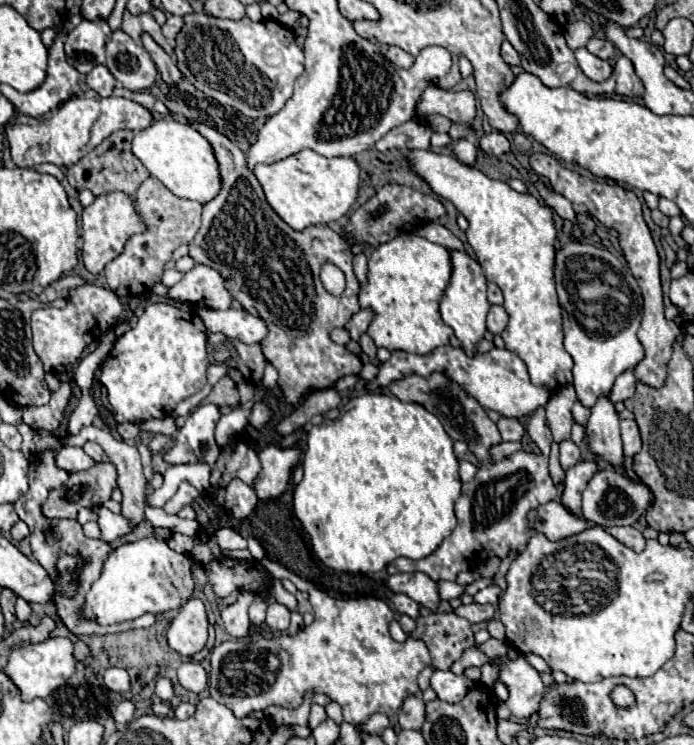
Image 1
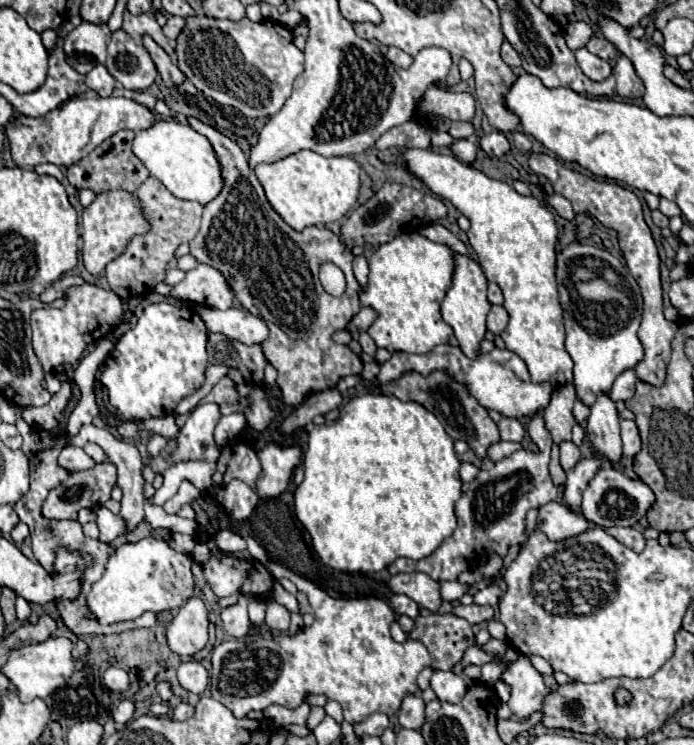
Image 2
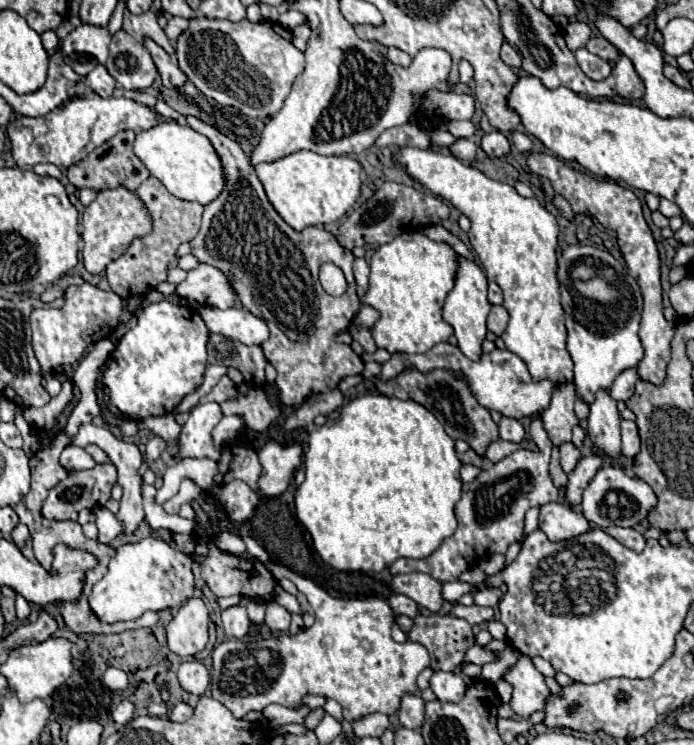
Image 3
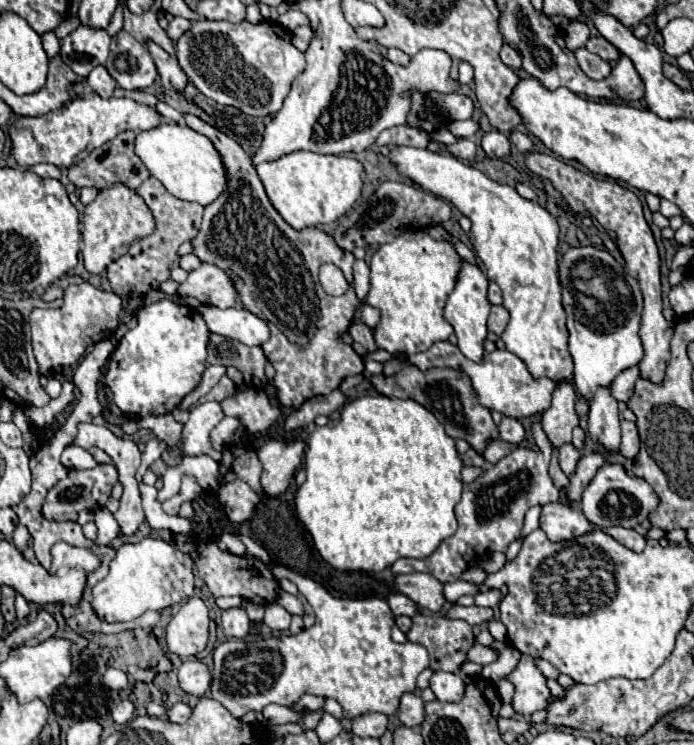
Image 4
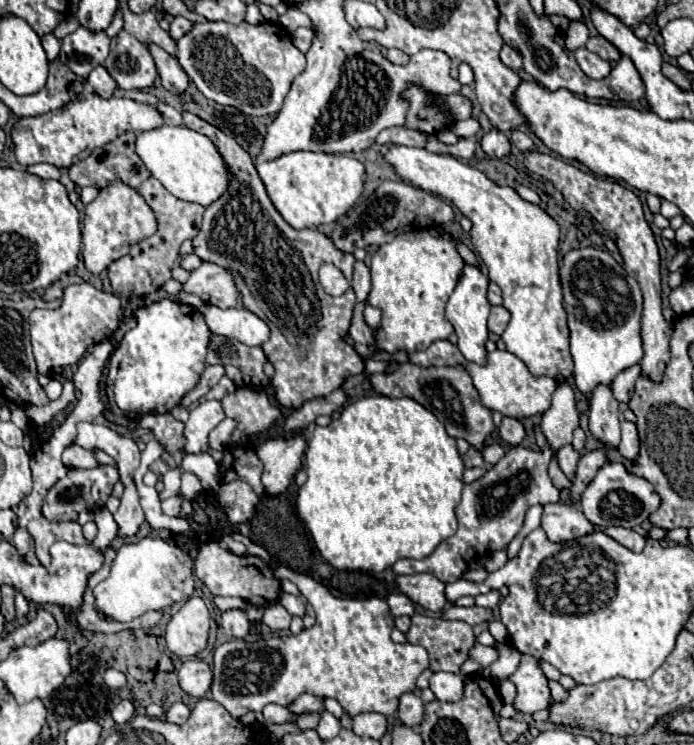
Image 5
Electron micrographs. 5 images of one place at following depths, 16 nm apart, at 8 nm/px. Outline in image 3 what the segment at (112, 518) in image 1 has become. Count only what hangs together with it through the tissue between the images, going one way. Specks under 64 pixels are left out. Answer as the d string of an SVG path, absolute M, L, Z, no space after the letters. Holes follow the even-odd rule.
M104 506L99 507L95 511L95 522L99 530L98 542L110 544L116 536L120 536L124 532L122 522Z

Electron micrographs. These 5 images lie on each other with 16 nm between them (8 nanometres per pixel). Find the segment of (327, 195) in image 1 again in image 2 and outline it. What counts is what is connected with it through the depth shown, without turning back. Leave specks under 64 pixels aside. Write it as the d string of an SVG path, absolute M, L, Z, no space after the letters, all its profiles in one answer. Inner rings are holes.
M300 150L284 160L258 164L254 172L280 218L294 230L304 230L308 226L336 222L352 208L360 190L362 168L348 156L324 158L312 150Z

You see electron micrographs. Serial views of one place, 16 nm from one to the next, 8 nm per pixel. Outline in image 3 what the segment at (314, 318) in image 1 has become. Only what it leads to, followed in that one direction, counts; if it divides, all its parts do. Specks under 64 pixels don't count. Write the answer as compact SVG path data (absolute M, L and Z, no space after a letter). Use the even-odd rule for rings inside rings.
M188 116L186 120L188 120L190 128L194 128L200 134L204 134L212 142L212 146L214 146L220 162L222 162L224 180L226 180L226 186L220 192L220 196L216 200L212 200L210 204L204 206L202 228L196 234L196 238L190 242L192 256L196 256L198 262L204 262L204 264L210 264L210 266L222 270L226 274L226 278L230 280L236 296L240 298L240 302L244 306L248 306L250 302L256 304L258 310L260 310L260 314L262 314L262 318L266 322L278 326L286 334L288 340L302 342L302 344L262 344L266 360L278 372L276 386L280 388L280 400L286 406L294 406L296 408L312 392L332 390L332 388L338 386L338 382L344 376L360 374L362 368L364 368L362 358L358 354L354 354L350 346L338 344L334 340L334 334L338 330L348 328L350 320L354 318L354 314L360 308L360 300L358 300L358 294L356 294L356 280L352 276L354 256L352 256L350 250L346 250L344 246L340 246L340 242L336 240L336 236L332 232L328 232L324 228L310 226L310 228L304 228L302 232L290 228L280 218L280 214L272 208L272 204L268 202L268 198L264 194L264 188L262 188L262 184L260 184L254 168L248 164L248 156L242 152L242 148L234 140L230 140L228 136L220 134L210 124L204 124L202 120L198 120L194 116ZM324 262L334 262L346 274L348 290L340 298L334 298L334 296L326 294L324 288L318 282L318 268Z

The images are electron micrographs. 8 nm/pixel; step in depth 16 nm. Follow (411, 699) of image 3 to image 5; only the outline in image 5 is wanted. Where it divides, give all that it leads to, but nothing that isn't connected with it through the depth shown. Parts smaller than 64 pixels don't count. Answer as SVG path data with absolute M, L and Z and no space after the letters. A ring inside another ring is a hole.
M408 692L400 698L400 708L398 708L398 718L404 726L418 728L420 722L424 720L424 702L416 692Z

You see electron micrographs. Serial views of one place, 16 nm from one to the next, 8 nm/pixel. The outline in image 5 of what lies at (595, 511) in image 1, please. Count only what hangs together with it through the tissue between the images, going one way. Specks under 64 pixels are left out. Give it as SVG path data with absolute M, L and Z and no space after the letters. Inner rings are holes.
M610 462L610 464L604 464L598 470L598 474L594 476L594 480L586 486L580 504L582 504L584 516L594 526L636 528L644 520L648 520L648 516L660 506L660 498L656 496L654 488L652 488L652 484L648 484L648 480L628 474L628 470L620 462Z

